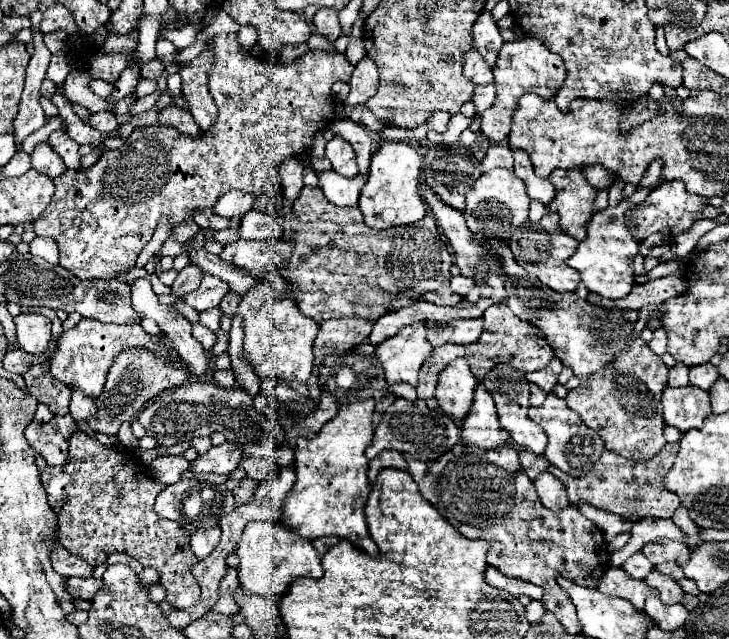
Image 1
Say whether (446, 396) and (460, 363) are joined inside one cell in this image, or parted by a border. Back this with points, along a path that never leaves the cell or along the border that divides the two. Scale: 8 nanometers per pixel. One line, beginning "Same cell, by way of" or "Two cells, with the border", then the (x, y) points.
Same cell, by way of (459, 389)

